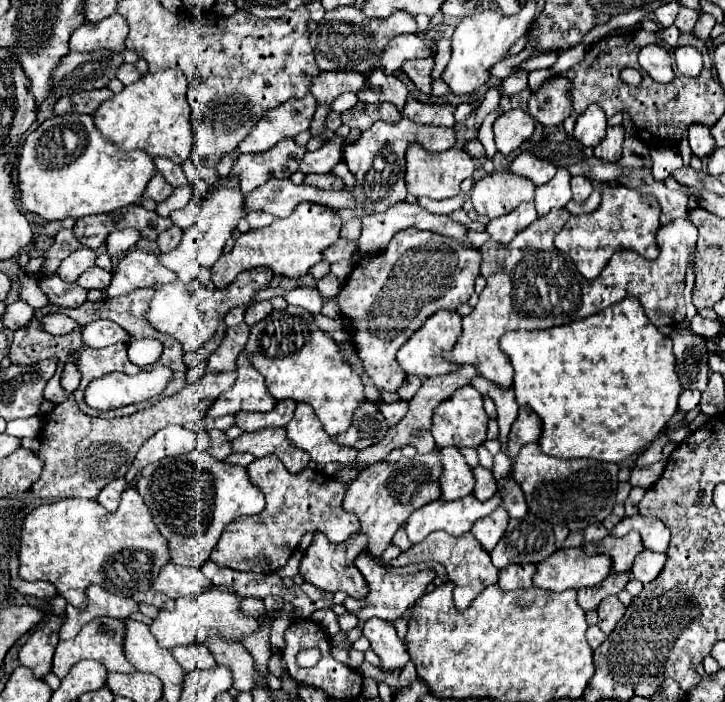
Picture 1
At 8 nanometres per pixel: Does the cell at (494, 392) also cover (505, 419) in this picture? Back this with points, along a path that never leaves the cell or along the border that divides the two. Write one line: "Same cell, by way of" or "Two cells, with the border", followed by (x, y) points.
Same cell, by way of (505, 406)

